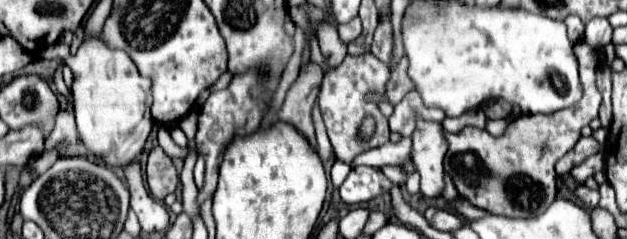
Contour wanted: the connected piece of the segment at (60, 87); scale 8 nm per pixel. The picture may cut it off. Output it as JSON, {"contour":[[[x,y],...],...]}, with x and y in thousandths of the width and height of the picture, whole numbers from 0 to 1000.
{"contour":[[[99,255],[96,280],[89,293],[88,314],[85,322],[85,356],[88,377],[102,397],[107,423],[112,431],[115,418],[113,385],[105,360],[100,318],[99,318],[99,280],[104,272],[104,264]]]}

